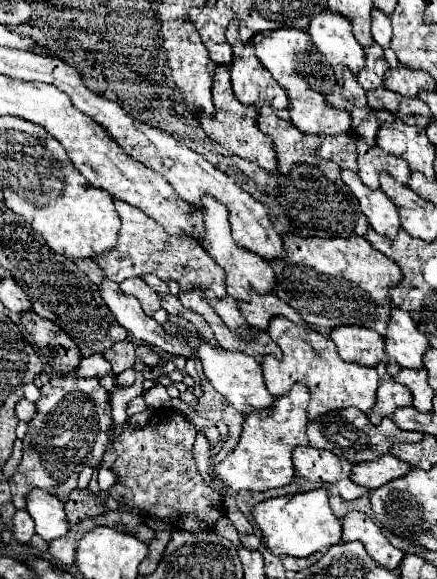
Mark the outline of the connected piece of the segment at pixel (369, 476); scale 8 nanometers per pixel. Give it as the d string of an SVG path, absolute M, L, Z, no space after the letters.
M383 454L379 460L353 464L351 478L353 478L353 482L357 482L359 486L363 486L367 490L377 490L385 482L401 478L409 470L411 470L411 466L407 462L403 462L391 454Z

